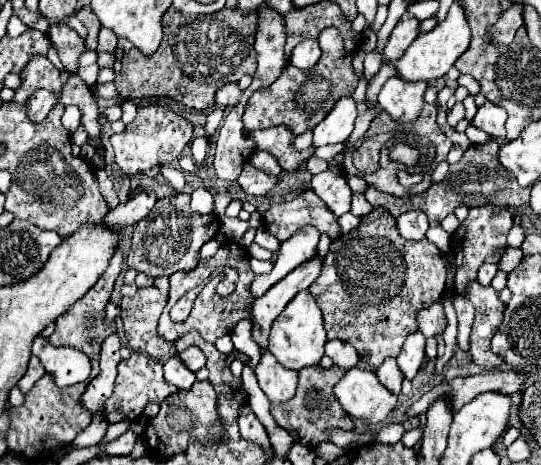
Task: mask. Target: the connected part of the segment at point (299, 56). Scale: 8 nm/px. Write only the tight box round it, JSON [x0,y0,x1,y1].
[291,40,321,70]

